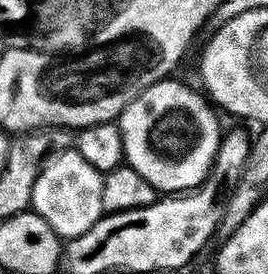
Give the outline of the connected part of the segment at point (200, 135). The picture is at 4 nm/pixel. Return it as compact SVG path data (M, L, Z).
M172 81L155 82L150 88L146 88L134 100L130 100L130 104L121 112L118 119L127 165L132 166L134 172L142 176L142 180L146 180L158 192L168 196L195 190L208 177L208 171L211 170L212 162L220 151L222 141L221 115L217 107L199 89L191 90L184 82Z

